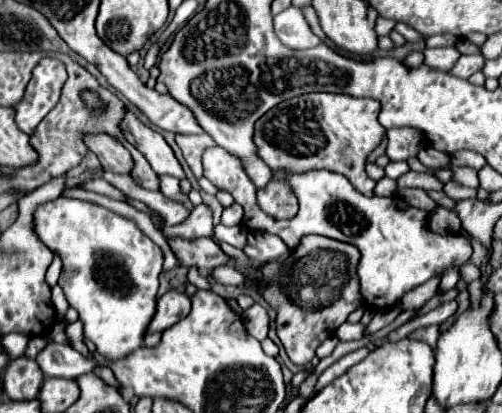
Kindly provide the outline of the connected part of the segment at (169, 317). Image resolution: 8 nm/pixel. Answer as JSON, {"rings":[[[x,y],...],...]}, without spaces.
{"rings":[[[168,291],[158,299],[158,309],[156,315],[148,327],[148,333],[154,331],[164,331],[168,327],[172,327],[174,323],[178,323],[180,319],[184,319],[190,313],[190,297],[186,293],[180,291]]]}

